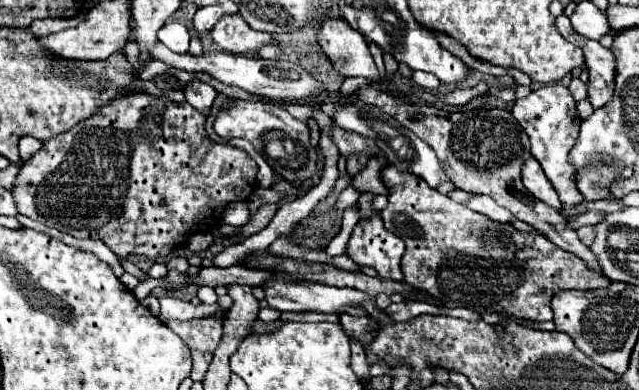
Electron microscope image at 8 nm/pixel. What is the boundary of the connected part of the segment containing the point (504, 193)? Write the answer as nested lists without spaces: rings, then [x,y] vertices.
[[[363,86],[357,90],[357,94],[361,102],[373,104],[383,112],[391,114],[393,118],[397,118],[401,126],[409,128],[423,142],[427,142],[435,150],[441,166],[447,170],[447,176],[459,190],[491,196],[499,206],[511,210],[515,218],[535,226],[555,246],[577,254],[591,268],[599,270],[595,256],[591,254],[591,250],[587,250],[585,244],[579,242],[575,230],[567,228],[567,222],[561,218],[559,210],[551,210],[551,206],[527,194],[521,182],[521,168],[531,158],[531,144],[529,144],[529,136],[521,126],[517,126],[517,120],[511,116],[509,110],[479,108],[479,110],[467,110],[467,112],[445,112],[433,106],[405,102],[377,86]]]

